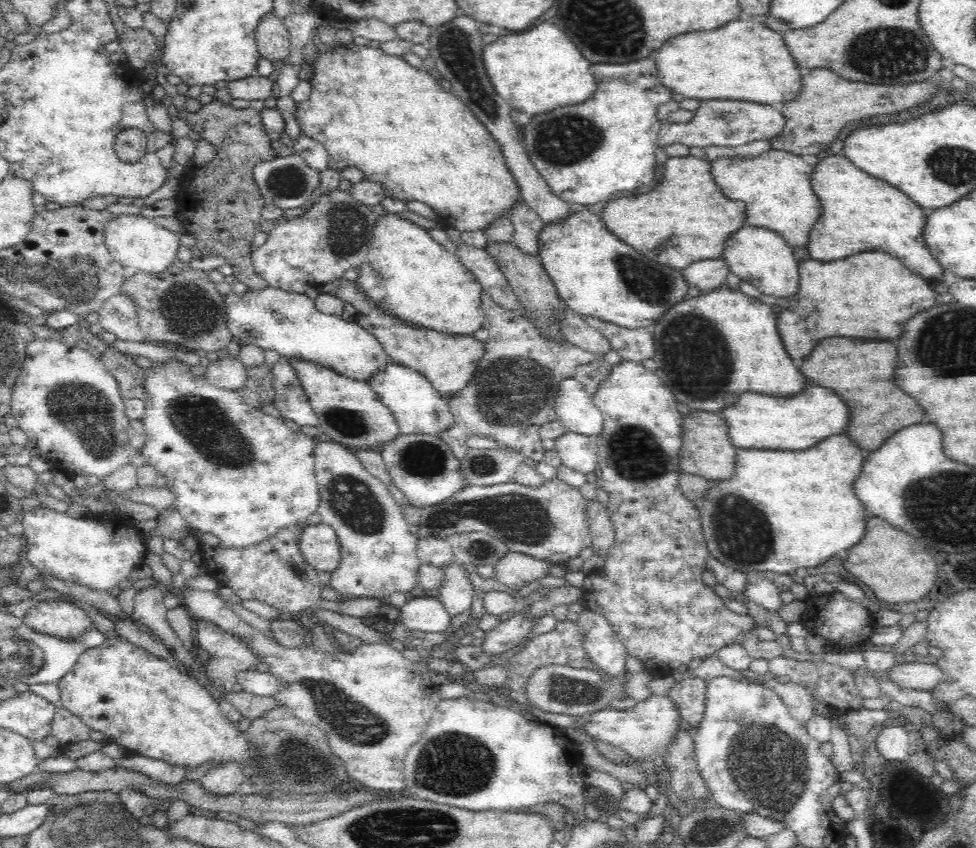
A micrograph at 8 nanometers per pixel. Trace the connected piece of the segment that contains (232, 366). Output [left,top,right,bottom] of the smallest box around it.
[204,356,248,391]

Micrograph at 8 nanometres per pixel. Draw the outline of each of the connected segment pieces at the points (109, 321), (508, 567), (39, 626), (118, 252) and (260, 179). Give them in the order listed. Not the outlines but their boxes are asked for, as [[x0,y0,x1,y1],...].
[[98,293,147,343],[495,551,556,591],[23,598,93,640],[104,214,179,275],[252,153,320,211]]

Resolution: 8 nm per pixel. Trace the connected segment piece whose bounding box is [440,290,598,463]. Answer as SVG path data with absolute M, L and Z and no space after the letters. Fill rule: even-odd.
M484 290L481 292L481 301L486 315L483 328L488 330L490 336L486 342L483 342L484 354L476 370L472 372L468 384L445 398L456 422L445 431L444 435L440 435L440 439L448 443L454 456L459 459L466 454L469 437L480 436L490 437L496 442L506 444L509 448L523 453L529 463L538 462L544 458L539 428L542 424L556 418L554 404L558 396L558 384L564 378L574 377L578 365L588 364L598 356L593 352L586 352L583 348L570 345L568 342L558 343L558 341L548 339L532 325L530 320L502 307Z

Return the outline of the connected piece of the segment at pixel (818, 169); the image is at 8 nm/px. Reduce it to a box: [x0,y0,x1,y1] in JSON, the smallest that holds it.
[805,154,944,282]

